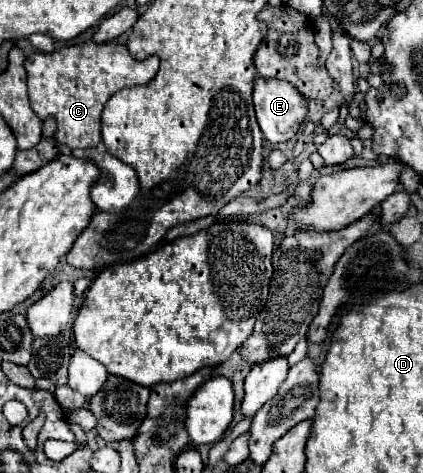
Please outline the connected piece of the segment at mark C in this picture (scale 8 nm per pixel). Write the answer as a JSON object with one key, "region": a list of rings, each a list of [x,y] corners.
{"region":[[[88,41],[84,45],[64,47],[64,49],[54,51],[54,53],[32,53],[24,61],[24,67],[26,67],[26,73],[28,73],[28,95],[30,95],[30,103],[32,103],[34,113],[40,119],[54,117],[56,119],[54,139],[58,143],[70,147],[70,149],[96,147],[100,143],[100,115],[102,115],[106,101],[116,91],[120,91],[124,87],[146,85],[156,75],[158,65],[160,65],[160,59],[156,55],[152,55],[144,61],[138,61],[128,53],[128,49],[124,45],[118,45],[118,43],[96,45],[92,41]]]}

